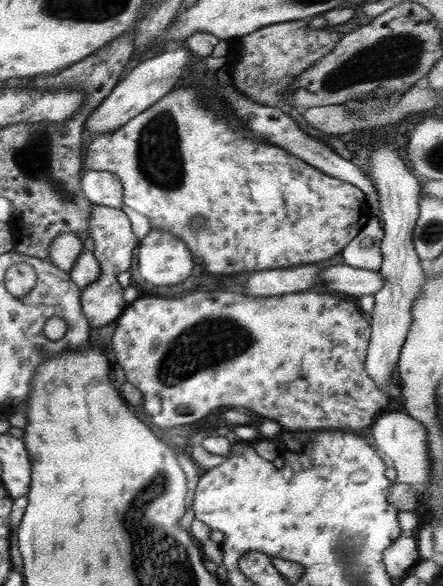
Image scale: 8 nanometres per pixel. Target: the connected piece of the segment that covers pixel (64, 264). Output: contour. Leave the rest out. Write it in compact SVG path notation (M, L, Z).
M62 233L58 235L48 247L49 261L58 269L70 273L80 255L80 251L85 247L86 239L72 233Z

